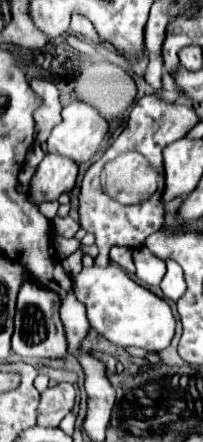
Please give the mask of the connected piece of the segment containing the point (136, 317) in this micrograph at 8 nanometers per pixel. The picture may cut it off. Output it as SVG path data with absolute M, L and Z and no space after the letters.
M108 264L106 268L82 268L82 272L74 278L74 290L78 300L84 302L88 310L86 314L92 328L116 346L138 346L148 352L160 352L168 348L170 340L174 338L176 322L170 306L148 288L136 284L116 264Z

